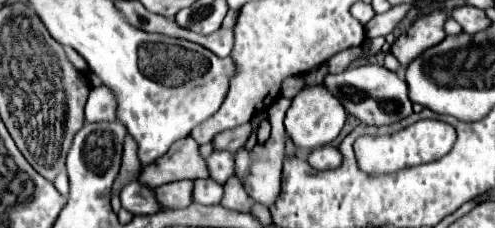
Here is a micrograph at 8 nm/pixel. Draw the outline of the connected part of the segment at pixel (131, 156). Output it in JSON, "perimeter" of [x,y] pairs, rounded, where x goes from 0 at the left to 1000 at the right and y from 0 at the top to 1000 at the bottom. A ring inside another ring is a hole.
{"perimeter":[[[257,588],[253,623],[248,623],[248,719],[244,719],[244,754],[236,798],[228,807],[228,842],[236,842],[244,816],[253,816],[257,798],[265,798],[273,781],[273,763],[285,746],[285,711],[277,693],[277,632],[273,614]]]}

